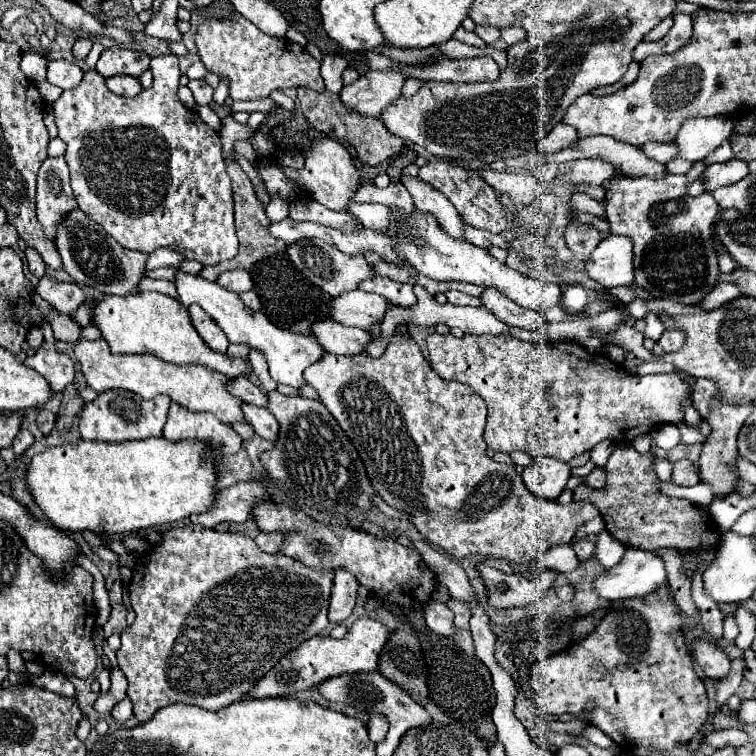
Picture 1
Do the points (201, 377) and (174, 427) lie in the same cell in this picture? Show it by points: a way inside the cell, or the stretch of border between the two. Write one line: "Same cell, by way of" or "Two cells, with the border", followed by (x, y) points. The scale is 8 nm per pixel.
Two cells, with the border (172, 401), (183, 408), (187, 408), (187, 410), (191, 410), (191, 412), (214, 414), (219, 422), (232, 426)

